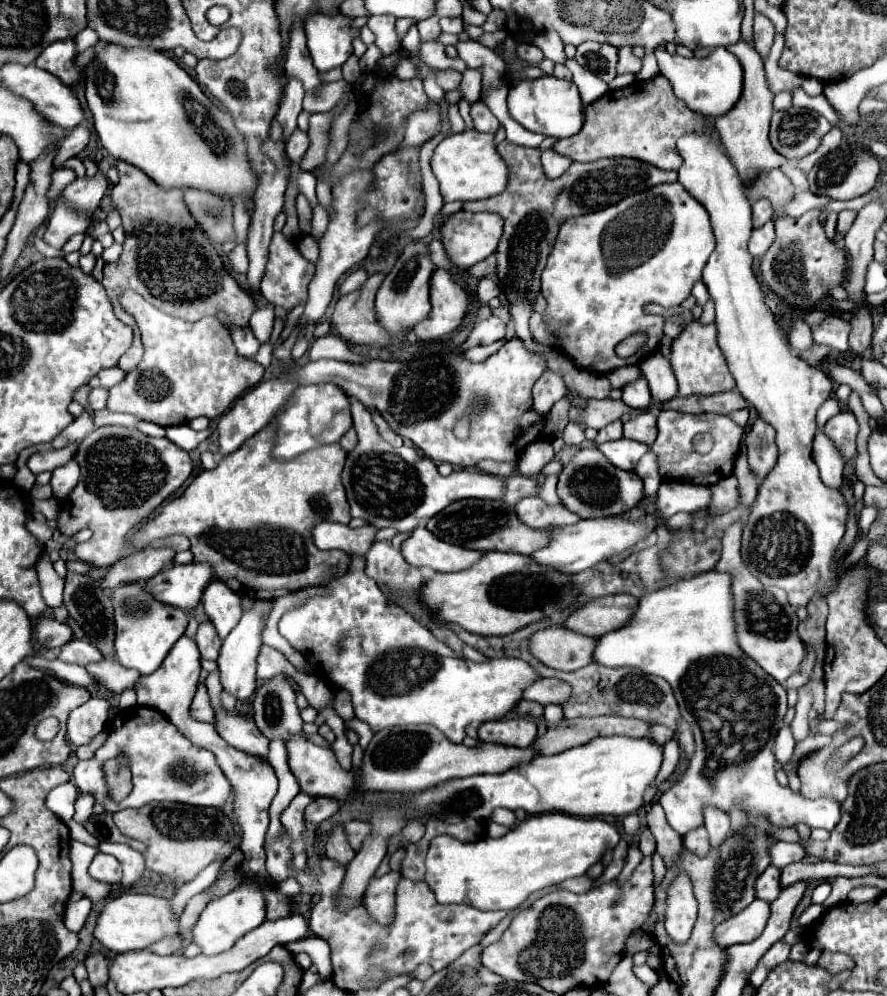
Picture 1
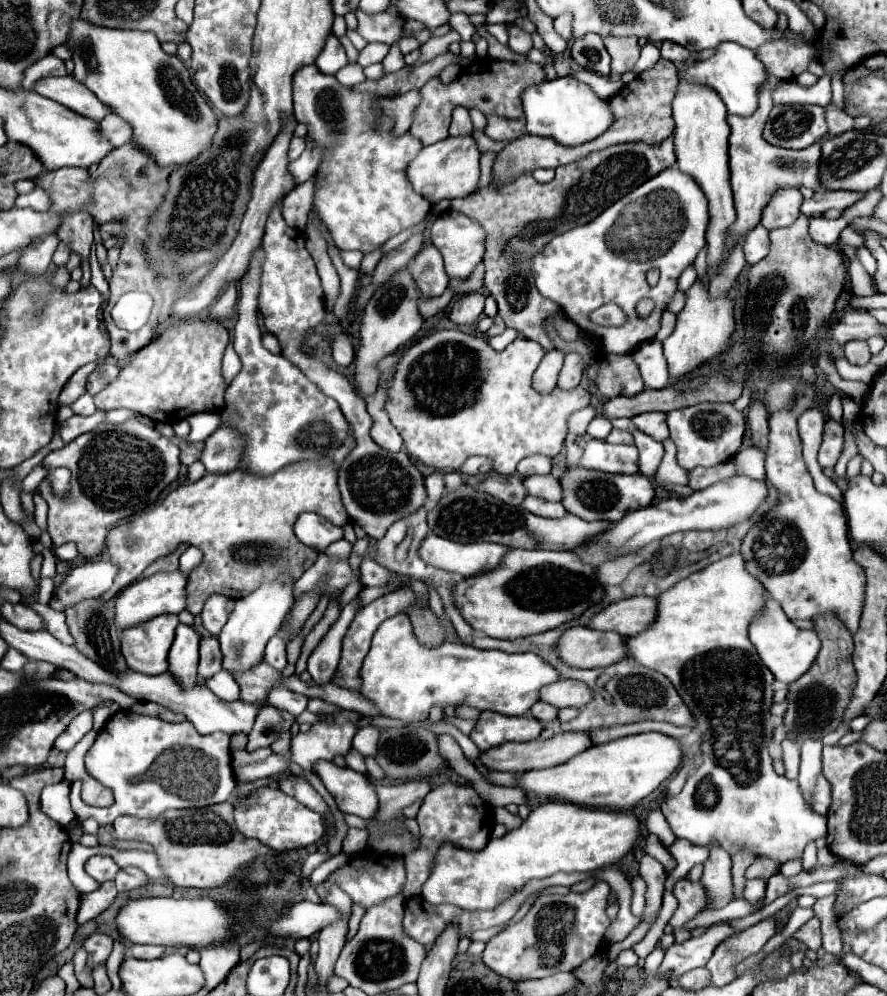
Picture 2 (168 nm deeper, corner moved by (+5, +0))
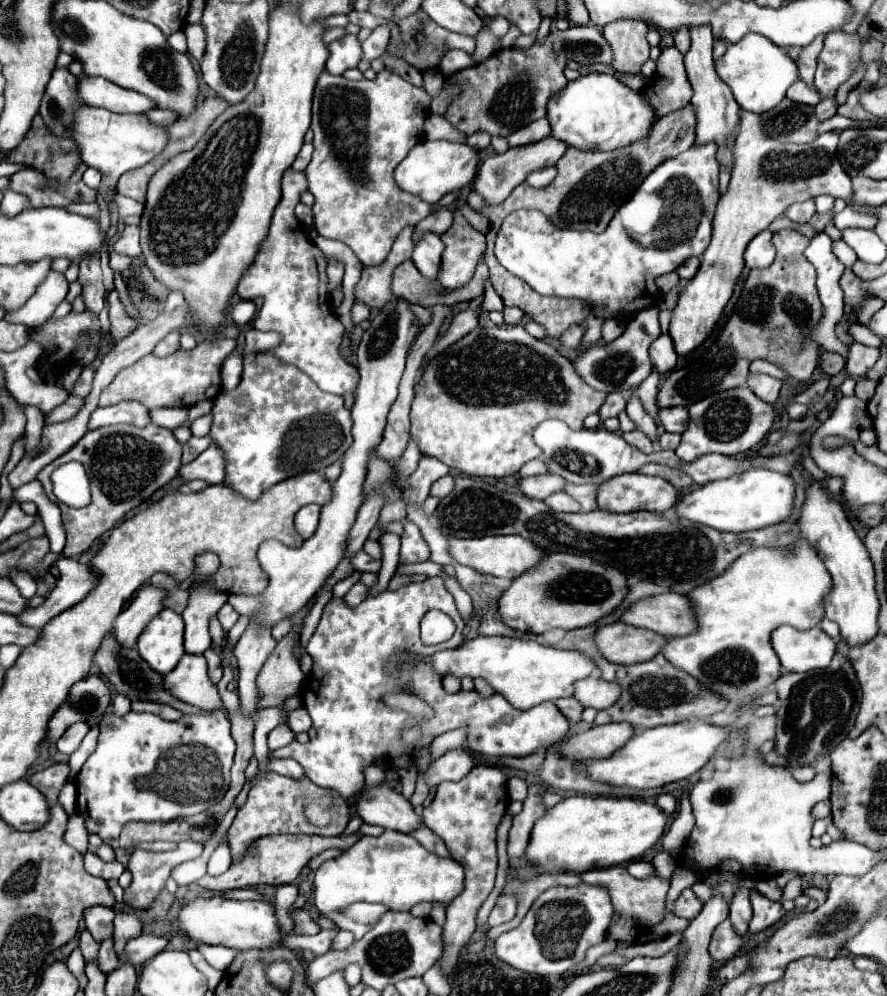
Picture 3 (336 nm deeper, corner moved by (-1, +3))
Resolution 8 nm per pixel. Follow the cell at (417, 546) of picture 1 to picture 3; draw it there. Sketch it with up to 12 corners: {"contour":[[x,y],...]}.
{"contour":[[520,535],[450,539],[454,561],[518,577],[542,559]]}

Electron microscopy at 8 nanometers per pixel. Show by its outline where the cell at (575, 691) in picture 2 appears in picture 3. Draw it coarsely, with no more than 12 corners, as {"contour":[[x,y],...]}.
{"contour":[[598,675],[574,683],[574,699],[606,709],[620,695]]}

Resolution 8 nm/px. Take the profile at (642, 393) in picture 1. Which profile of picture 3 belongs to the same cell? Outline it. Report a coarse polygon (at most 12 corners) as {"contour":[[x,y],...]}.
{"contour":[[658,307],[630,319],[608,345],[578,353],[594,389],[630,391],[650,373]]}

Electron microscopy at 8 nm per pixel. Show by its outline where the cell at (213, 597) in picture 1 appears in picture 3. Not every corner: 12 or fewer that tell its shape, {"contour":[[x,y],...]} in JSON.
{"contour":[[224,603],[218,611],[218,619],[224,631],[230,631],[238,621],[238,613]]}

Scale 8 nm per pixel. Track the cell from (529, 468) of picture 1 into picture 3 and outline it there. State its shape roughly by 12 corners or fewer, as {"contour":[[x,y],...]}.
{"contour":[[540,459],[528,461],[520,469],[520,477],[544,475],[546,463]]}

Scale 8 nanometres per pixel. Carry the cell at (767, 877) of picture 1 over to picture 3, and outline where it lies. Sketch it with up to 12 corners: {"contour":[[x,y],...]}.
{"contour":[[750,893],[754,909],[750,933],[770,927],[784,917],[784,907]]}

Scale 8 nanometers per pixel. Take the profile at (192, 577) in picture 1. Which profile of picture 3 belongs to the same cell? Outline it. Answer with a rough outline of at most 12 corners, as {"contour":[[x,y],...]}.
{"contour":[[154,585],[134,593],[116,617],[116,639],[136,645],[142,629],[164,609]]}

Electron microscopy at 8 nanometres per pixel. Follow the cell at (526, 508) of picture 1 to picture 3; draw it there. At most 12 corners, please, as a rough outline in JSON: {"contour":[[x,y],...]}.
{"contour":[[566,493],[544,499],[552,511],[578,513],[580,505]]}

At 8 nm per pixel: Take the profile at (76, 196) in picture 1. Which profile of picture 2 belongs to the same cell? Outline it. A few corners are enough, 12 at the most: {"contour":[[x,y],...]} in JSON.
{"contour":[[84,212],[62,214],[58,238],[90,258],[94,218]]}

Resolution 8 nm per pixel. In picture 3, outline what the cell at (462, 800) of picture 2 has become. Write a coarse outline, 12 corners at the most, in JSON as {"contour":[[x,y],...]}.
{"contour":[[478,763],[440,783],[424,825],[466,871],[446,908],[444,977],[494,887],[504,773]]}

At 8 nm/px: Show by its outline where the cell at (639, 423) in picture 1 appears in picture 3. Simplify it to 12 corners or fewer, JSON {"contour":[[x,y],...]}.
{"contour":[[686,407],[660,409],[658,419],[670,433],[684,433]]}

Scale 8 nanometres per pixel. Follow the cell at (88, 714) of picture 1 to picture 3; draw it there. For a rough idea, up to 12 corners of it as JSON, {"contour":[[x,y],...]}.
{"contour":[[78,721],[58,739],[58,751],[72,755],[84,735],[88,723]]}

